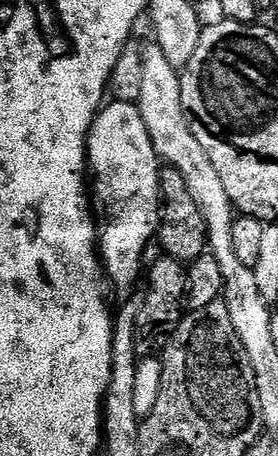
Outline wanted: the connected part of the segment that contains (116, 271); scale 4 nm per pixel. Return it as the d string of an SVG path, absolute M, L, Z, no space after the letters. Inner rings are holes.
M114 100L99 111L86 138L86 163L88 176L92 181L92 204L98 219L97 253L102 261L105 279L118 288L130 288L138 280L138 271L142 268L142 255L150 243L155 243L158 224L162 220L162 191L158 177L160 161L137 103L129 104L123 100Z

